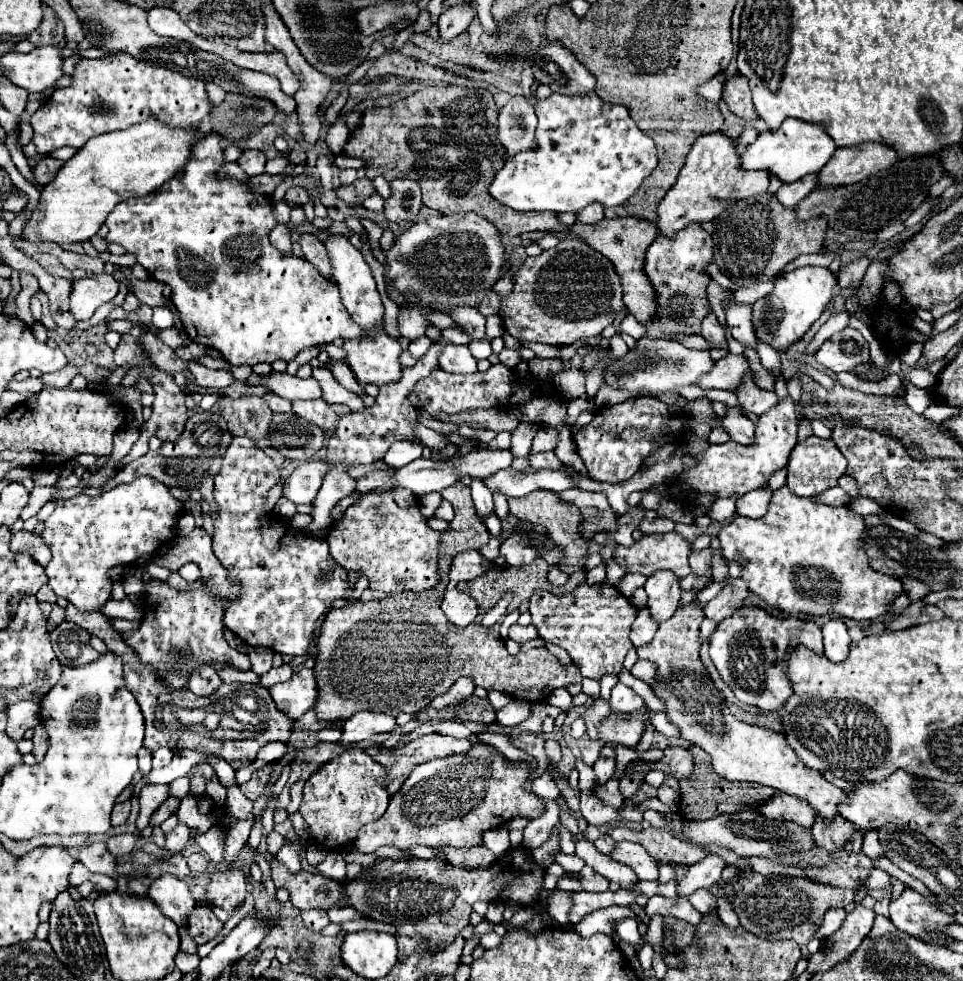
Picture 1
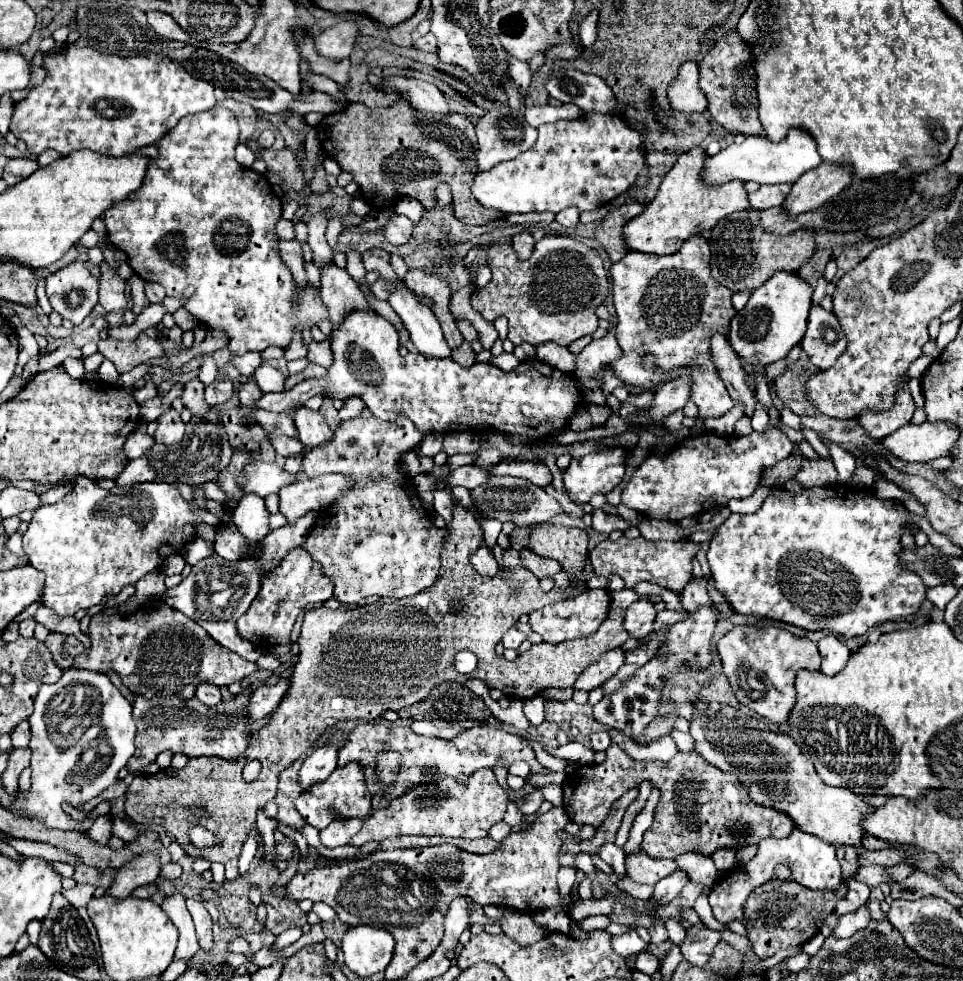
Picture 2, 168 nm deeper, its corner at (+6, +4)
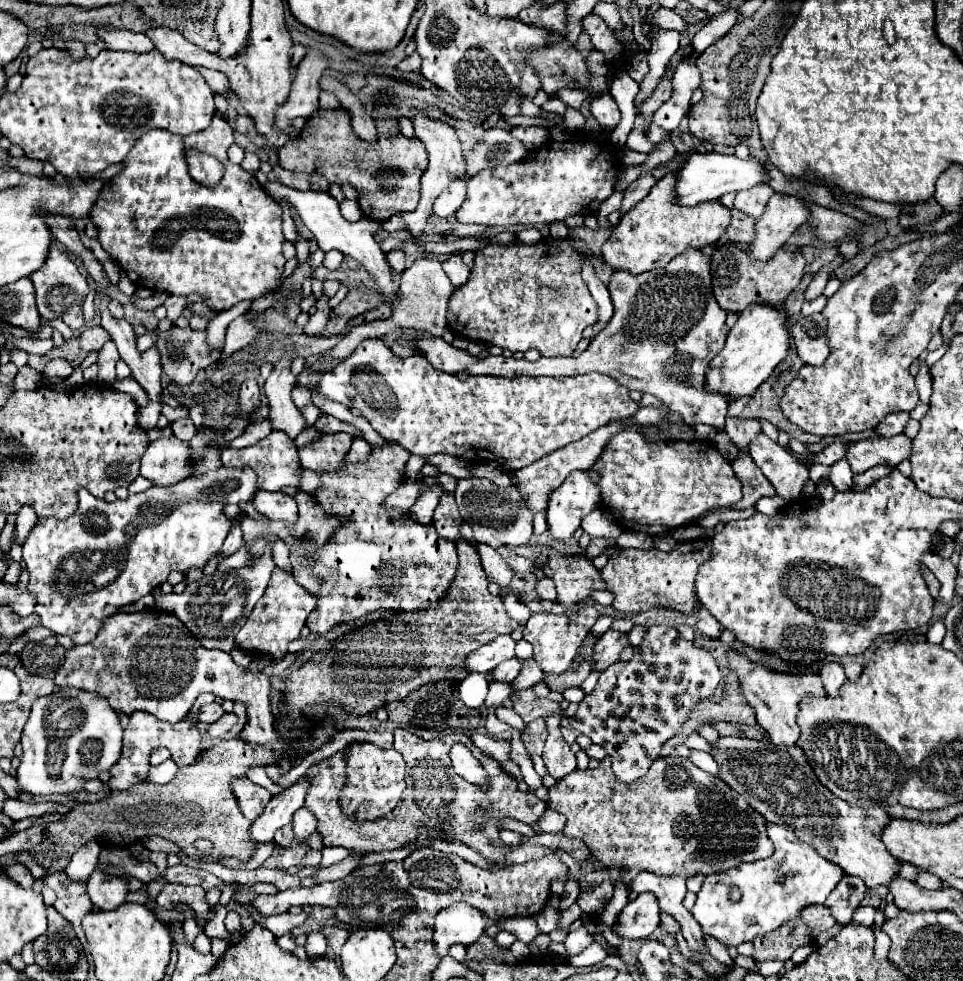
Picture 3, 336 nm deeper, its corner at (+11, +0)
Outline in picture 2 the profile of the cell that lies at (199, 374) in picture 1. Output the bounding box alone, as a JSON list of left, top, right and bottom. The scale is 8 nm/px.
[182,379,210,417]

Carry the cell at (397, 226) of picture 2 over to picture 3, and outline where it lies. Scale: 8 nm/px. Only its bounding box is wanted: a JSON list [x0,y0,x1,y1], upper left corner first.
[387,249,405,273]

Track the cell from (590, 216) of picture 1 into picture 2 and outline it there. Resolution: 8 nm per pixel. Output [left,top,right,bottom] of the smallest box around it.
[556,207,580,227]

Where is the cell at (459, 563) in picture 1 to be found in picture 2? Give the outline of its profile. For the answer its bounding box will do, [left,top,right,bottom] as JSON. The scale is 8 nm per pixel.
[470,547,498,577]

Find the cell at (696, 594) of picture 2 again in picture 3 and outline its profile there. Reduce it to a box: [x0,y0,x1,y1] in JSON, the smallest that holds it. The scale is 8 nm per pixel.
[695,605,723,639]

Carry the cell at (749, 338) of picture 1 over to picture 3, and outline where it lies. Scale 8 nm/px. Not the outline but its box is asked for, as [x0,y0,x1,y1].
[747,433,809,503]

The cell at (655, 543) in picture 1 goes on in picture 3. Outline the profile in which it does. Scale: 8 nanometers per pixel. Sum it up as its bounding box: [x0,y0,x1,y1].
[599,539,711,615]

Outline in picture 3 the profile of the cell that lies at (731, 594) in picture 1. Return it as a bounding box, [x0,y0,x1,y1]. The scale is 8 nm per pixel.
[569,625,719,783]

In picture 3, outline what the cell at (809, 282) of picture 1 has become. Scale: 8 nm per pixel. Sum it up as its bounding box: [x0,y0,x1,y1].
[707,303,789,395]

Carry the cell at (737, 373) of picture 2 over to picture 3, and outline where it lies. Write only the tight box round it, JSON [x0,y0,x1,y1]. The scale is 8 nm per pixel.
[725,417,761,451]

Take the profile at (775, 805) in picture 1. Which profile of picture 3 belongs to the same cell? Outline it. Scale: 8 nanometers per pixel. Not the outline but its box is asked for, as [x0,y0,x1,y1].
[549,757,773,885]

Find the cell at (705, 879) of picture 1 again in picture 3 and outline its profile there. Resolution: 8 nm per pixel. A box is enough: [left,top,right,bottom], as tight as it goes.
[615,891,661,939]

